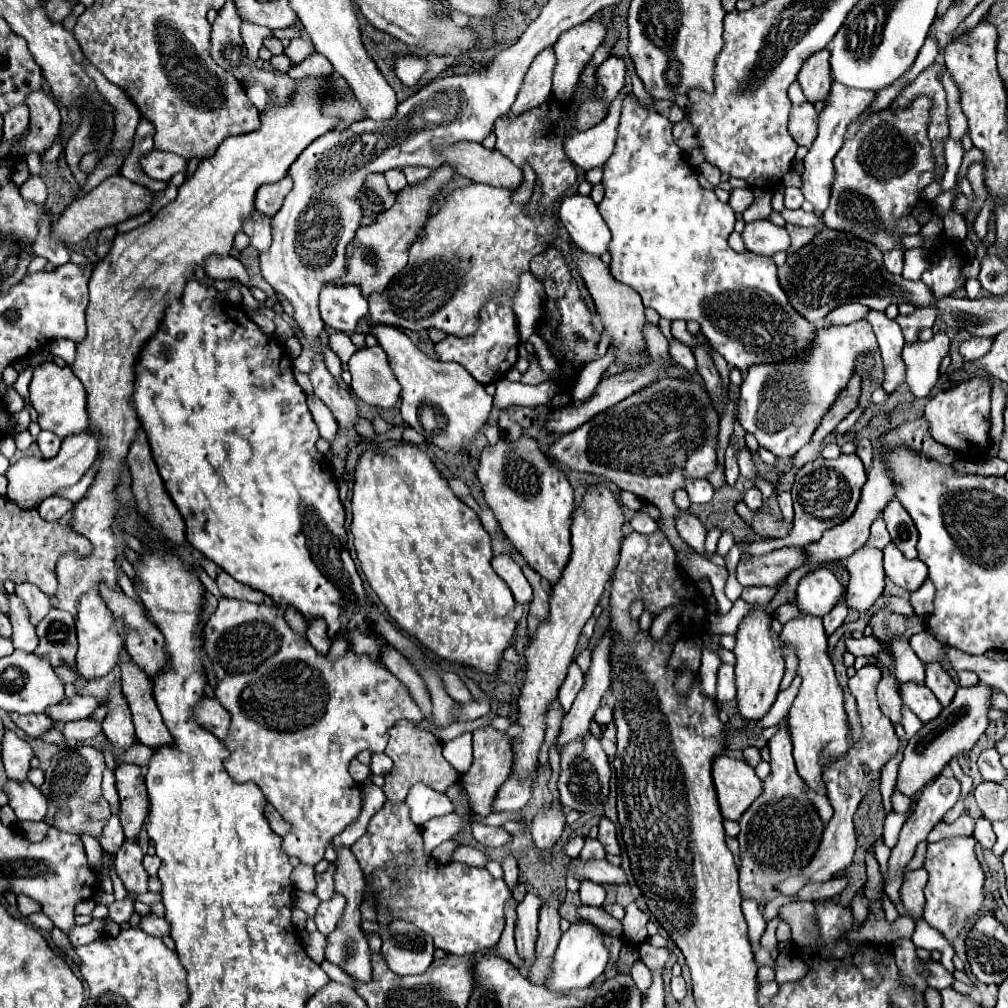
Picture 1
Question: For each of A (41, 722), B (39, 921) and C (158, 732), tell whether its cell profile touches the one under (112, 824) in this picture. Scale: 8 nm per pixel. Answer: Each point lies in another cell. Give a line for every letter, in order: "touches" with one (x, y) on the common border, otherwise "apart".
A: apart
B: apart
C: apart

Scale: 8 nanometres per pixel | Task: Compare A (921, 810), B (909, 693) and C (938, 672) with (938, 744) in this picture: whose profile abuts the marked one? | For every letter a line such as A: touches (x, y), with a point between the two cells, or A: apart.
A: touches (930, 782)
B: touches (935, 717)
C: touches (952, 698)

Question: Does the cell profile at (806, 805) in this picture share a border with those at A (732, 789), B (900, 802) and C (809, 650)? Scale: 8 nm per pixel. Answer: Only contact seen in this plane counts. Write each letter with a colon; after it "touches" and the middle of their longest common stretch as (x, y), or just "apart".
A: touches (752, 802)
B: apart
C: touches (792, 753)

